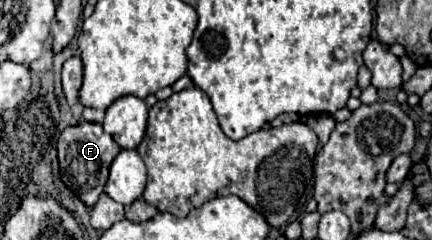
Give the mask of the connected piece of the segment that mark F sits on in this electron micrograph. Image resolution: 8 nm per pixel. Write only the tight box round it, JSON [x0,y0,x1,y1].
[57,122,121,208]

